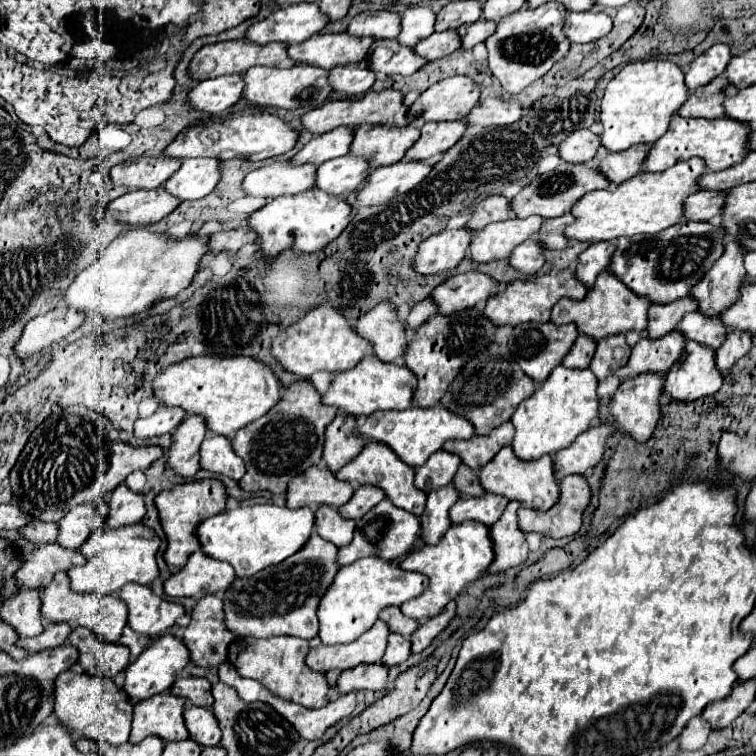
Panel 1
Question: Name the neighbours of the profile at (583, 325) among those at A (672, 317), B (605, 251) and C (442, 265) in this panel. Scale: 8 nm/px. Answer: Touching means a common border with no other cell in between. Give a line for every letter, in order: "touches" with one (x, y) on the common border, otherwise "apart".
A: touches (646, 318)
B: touches (596, 278)
C: apart

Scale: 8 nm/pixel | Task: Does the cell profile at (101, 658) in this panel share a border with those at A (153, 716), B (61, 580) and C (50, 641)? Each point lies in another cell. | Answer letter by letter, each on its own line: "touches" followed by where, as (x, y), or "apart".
A: apart
B: touches (94, 634)
C: touches (68, 634)

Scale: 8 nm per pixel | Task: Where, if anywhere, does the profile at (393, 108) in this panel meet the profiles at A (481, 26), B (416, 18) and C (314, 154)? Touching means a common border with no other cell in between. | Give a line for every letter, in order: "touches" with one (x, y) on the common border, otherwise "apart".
A: apart
B: apart
C: touches (334, 128)

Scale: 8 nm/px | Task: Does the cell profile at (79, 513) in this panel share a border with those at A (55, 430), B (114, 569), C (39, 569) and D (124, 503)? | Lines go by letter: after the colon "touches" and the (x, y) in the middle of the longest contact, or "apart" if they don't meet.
A: touches (86, 503)
B: touches (83, 541)
C: touches (65, 548)
D: touches (104, 512)

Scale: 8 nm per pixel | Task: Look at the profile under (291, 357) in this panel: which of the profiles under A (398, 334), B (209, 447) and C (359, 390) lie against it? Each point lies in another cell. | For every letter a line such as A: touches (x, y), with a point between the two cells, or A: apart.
A: touches (362, 337)
B: apart
C: touches (354, 365)

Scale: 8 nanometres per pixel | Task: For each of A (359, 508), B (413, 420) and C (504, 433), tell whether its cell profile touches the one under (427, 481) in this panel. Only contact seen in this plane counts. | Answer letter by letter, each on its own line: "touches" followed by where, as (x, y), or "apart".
A: apart
B: touches (428, 458)
C: touches (453, 454)

